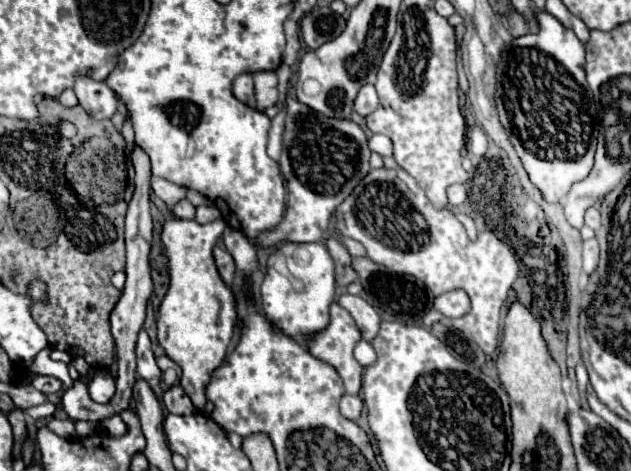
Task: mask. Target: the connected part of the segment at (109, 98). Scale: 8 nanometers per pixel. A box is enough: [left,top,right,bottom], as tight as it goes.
[74,78,118,120]

